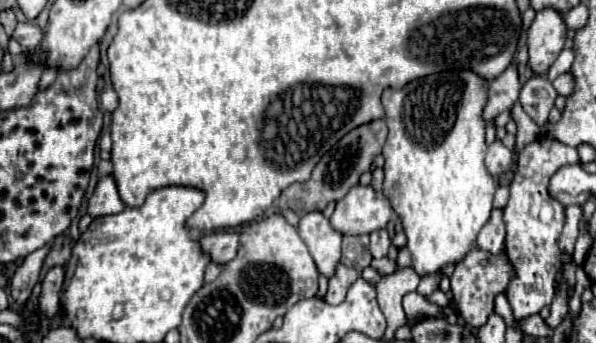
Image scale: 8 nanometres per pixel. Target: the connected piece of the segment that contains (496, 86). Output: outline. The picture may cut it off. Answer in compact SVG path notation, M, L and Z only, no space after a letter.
M510 63L508 69L502 75L498 75L496 79L492 79L488 85L490 85L490 89L488 89L488 105L484 109L486 121L490 121L496 115L500 115L502 111L510 109L518 101L522 81L520 81L516 63Z

